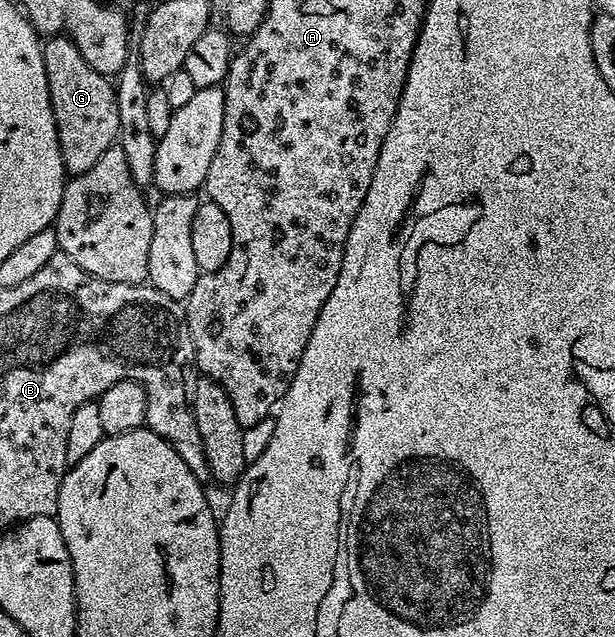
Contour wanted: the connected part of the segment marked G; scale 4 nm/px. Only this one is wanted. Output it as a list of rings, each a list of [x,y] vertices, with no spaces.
[[[52,35],[43,42],[43,59],[64,171],[71,176],[83,174],[118,139],[116,87],[106,75],[89,67],[75,42],[66,35]]]

